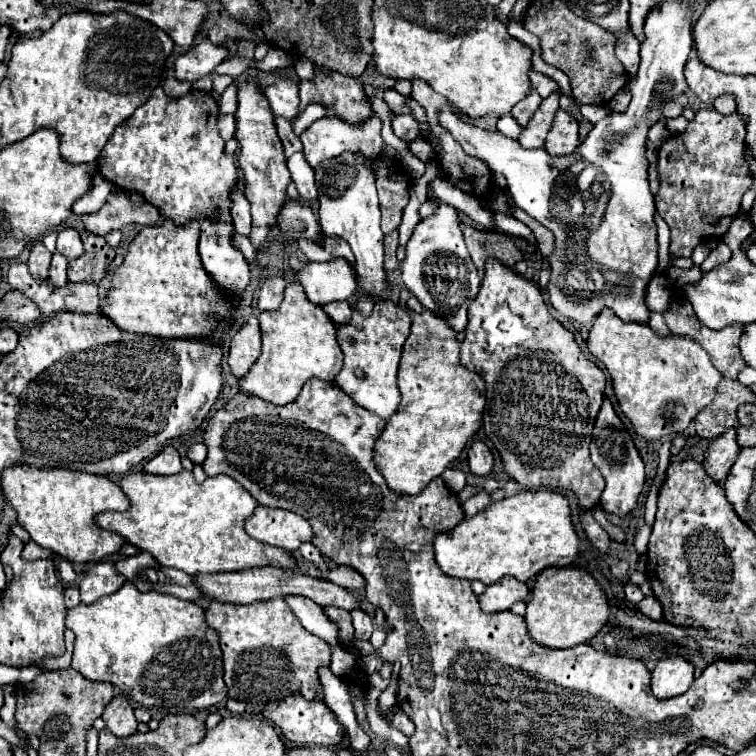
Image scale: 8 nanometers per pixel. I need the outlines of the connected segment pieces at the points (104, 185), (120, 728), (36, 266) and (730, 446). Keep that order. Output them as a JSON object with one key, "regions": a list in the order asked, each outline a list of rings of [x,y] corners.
{"regions":[[[[97,173],[93,179],[93,189],[79,198],[72,210],[77,215],[85,215],[98,211],[111,193],[114,185]]],[[[114,696],[110,700],[110,704],[104,708],[102,712],[102,720],[106,722],[106,728],[114,734],[114,736],[132,736],[136,732],[136,718],[134,718],[134,710],[132,704],[128,702],[126,696]]],[[[36,240],[30,248],[30,258],[28,258],[28,266],[30,266],[30,272],[36,280],[40,278],[46,278],[48,276],[48,268],[50,268],[50,260],[52,260],[52,252],[46,250],[46,246]]],[[[728,430],[716,440],[712,440],[702,460],[708,476],[712,480],[718,480],[718,484],[722,484],[726,480],[726,474],[730,472],[730,466],[734,464],[738,456],[738,450],[740,446],[736,442],[736,430]]]]}

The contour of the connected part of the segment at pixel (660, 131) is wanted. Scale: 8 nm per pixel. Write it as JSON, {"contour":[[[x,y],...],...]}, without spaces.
{"contour":[[[662,122],[652,124],[652,128],[650,128],[648,132],[650,132],[650,134],[648,134],[648,138],[650,138],[656,146],[662,146],[662,144],[664,144],[664,140],[668,140],[668,138],[670,138],[670,132],[664,128],[664,124],[662,124]]]}

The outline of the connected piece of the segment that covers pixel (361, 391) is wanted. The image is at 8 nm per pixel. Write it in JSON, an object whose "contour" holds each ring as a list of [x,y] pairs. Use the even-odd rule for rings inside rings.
{"contour":[[[378,300],[374,304],[374,310],[370,316],[362,318],[362,314],[352,306],[354,314],[352,320],[344,326],[336,328],[336,340],[344,354],[344,368],[336,376],[336,384],[362,408],[378,414],[380,418],[390,418],[398,404],[400,404],[400,392],[396,384],[396,370],[398,360],[402,354],[402,346],[410,334],[412,316],[394,304],[392,300]],[[382,354],[388,354],[388,358]]]}

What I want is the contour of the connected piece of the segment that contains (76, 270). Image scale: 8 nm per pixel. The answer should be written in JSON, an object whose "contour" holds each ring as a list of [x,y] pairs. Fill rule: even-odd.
{"contour":[[[82,230],[80,232],[84,254],[68,264],[68,280],[70,282],[100,282],[106,276],[106,268],[114,258],[114,250],[106,244],[102,236]]]}

